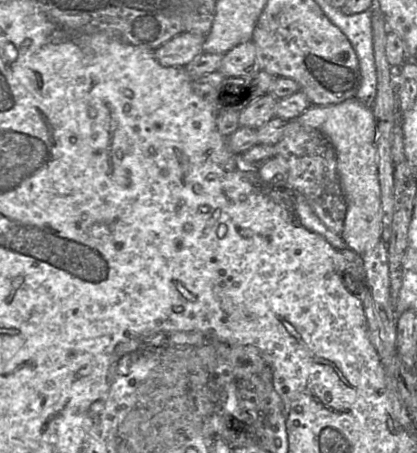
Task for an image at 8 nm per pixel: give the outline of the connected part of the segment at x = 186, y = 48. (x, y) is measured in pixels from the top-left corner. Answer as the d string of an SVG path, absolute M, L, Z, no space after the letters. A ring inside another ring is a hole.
M184 32L154 51L155 58L164 67L185 67L203 53L204 36Z

